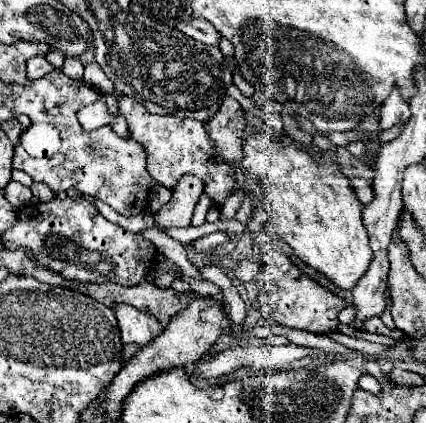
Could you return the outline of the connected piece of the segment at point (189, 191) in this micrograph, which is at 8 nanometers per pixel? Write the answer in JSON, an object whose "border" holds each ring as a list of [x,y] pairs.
{"border":[[[196,175],[180,177],[176,189],[172,189],[172,199],[156,213],[156,225],[164,231],[170,227],[188,227],[194,207],[204,191],[204,183]]]}

